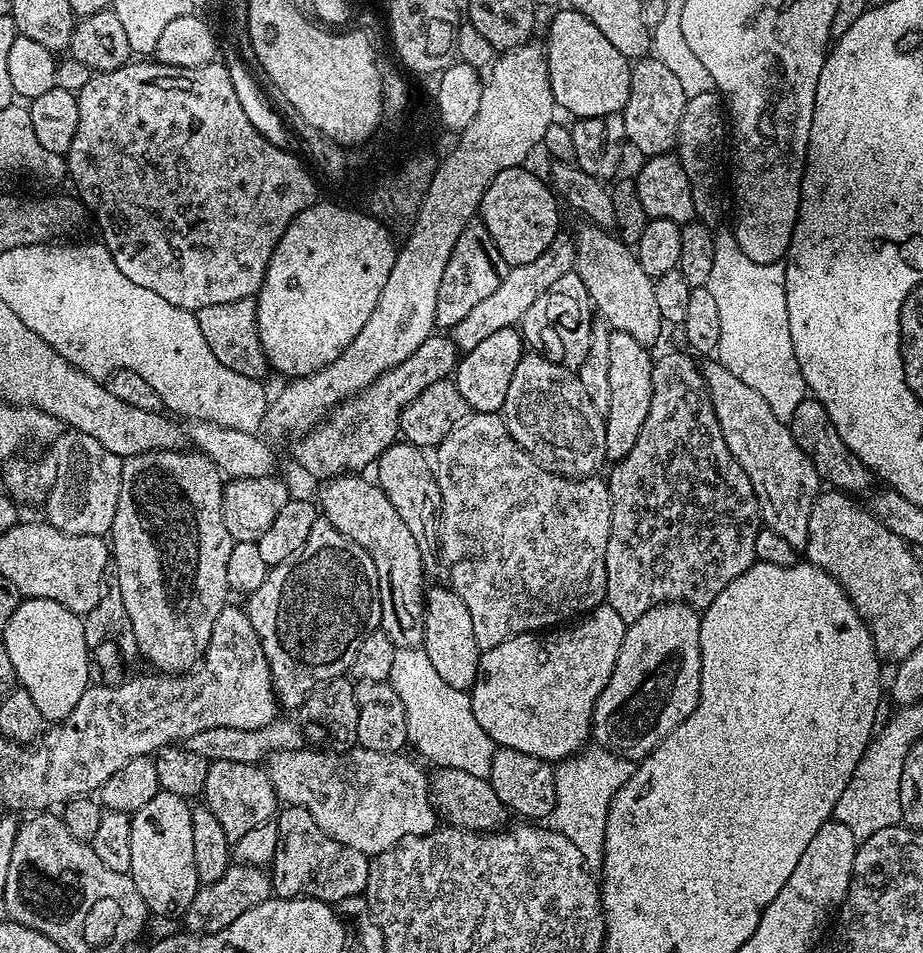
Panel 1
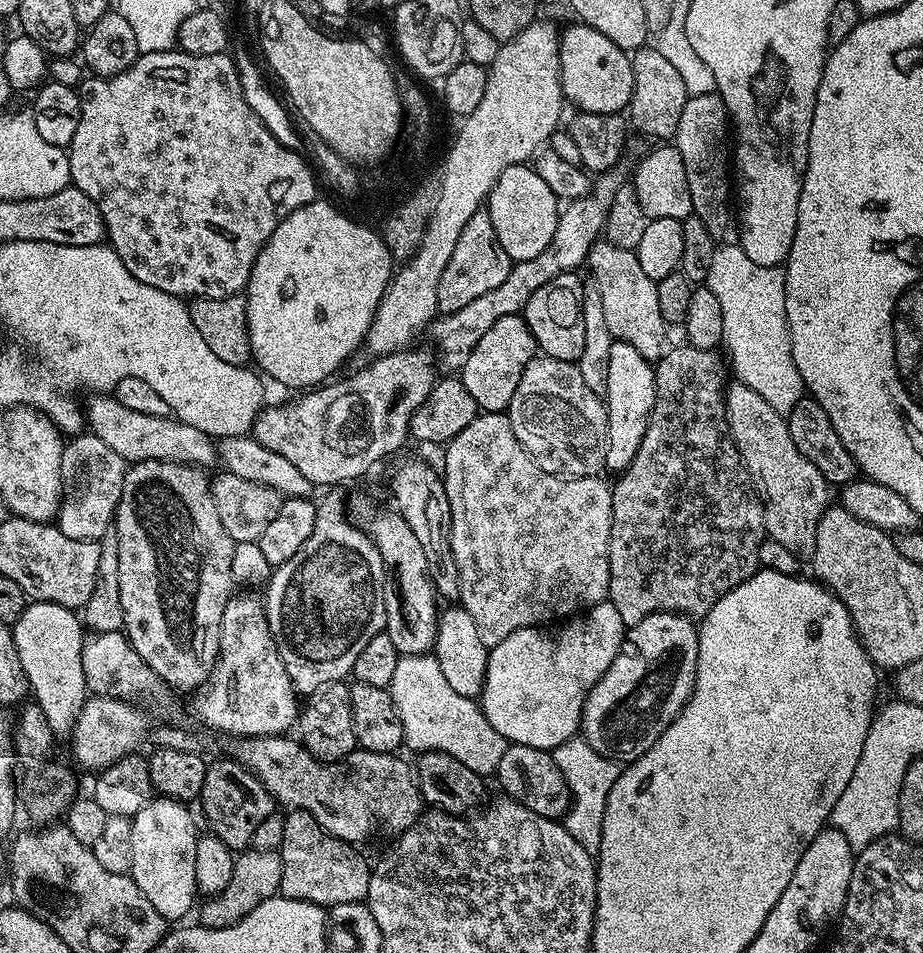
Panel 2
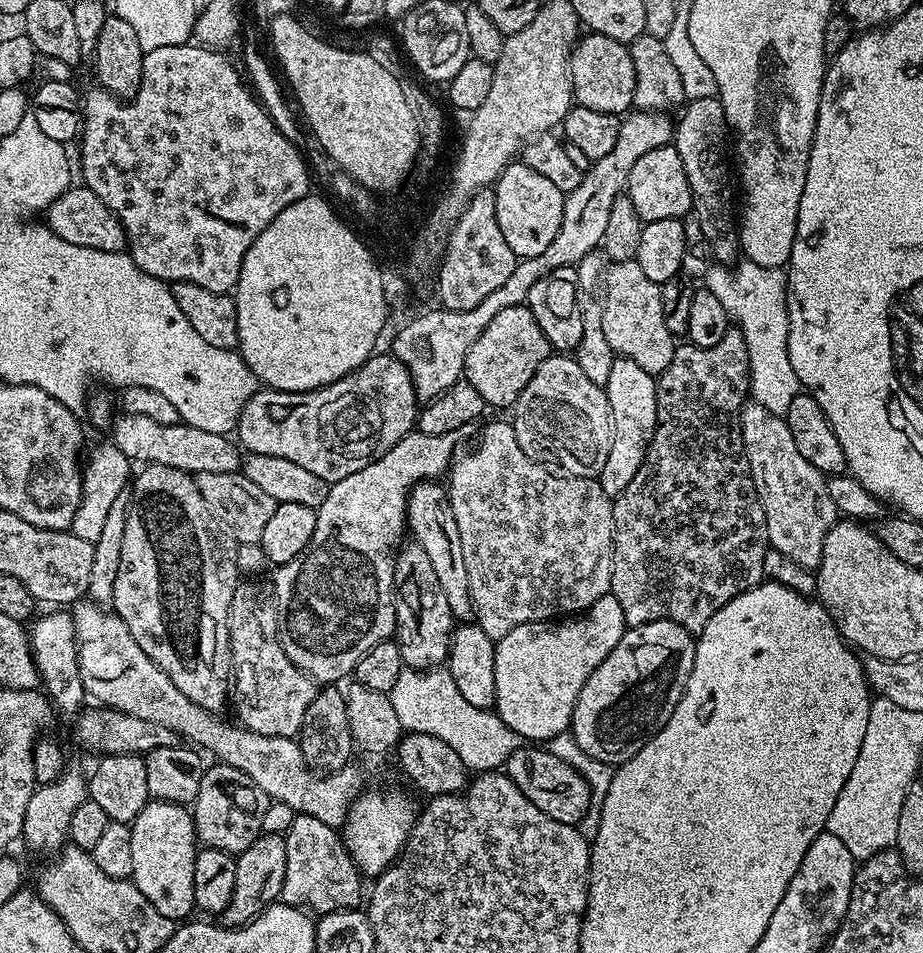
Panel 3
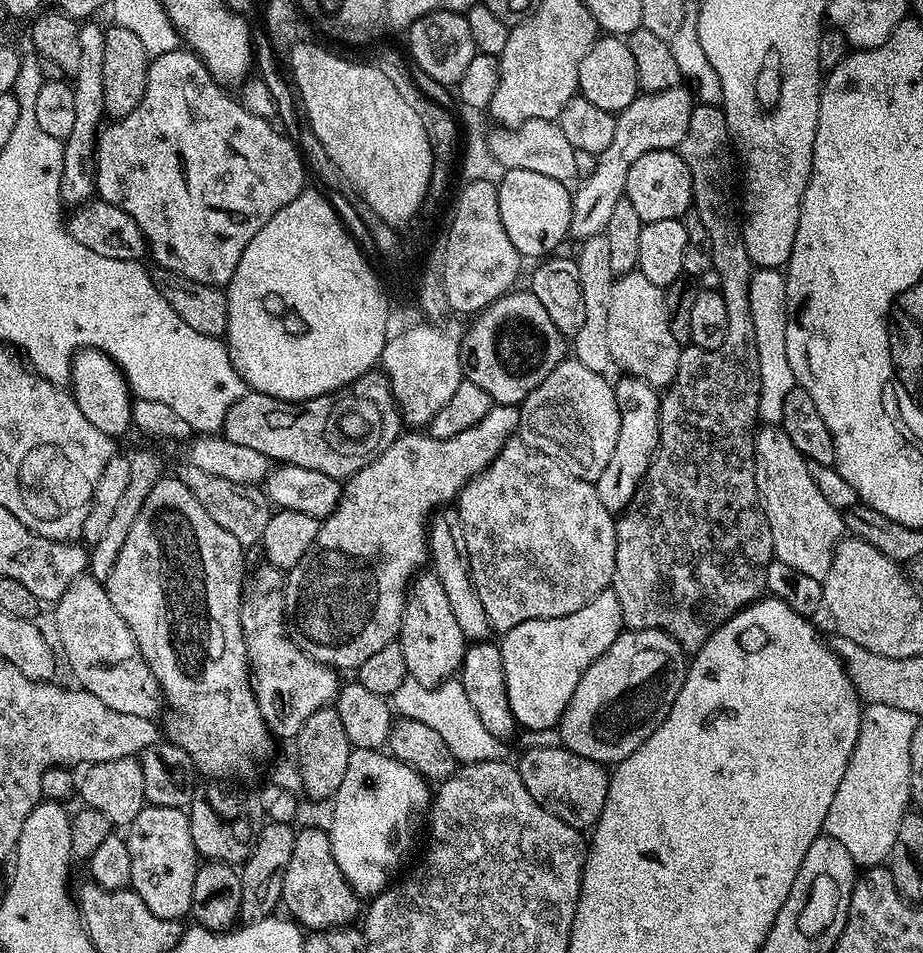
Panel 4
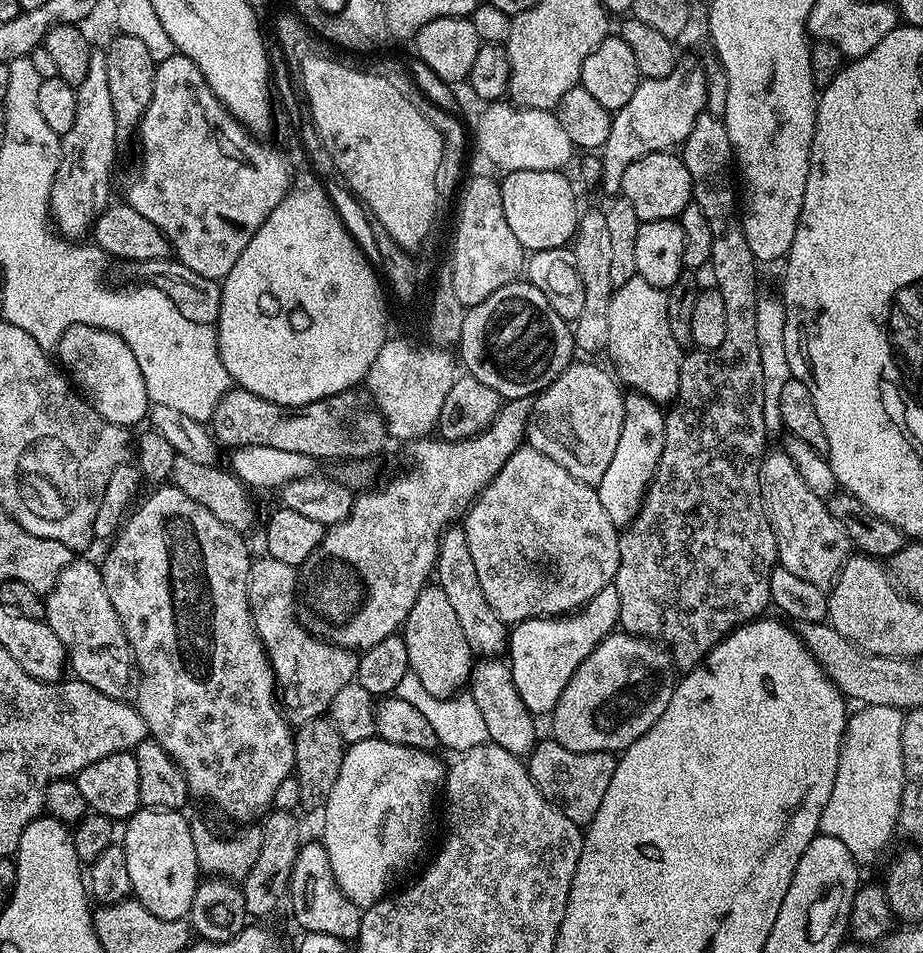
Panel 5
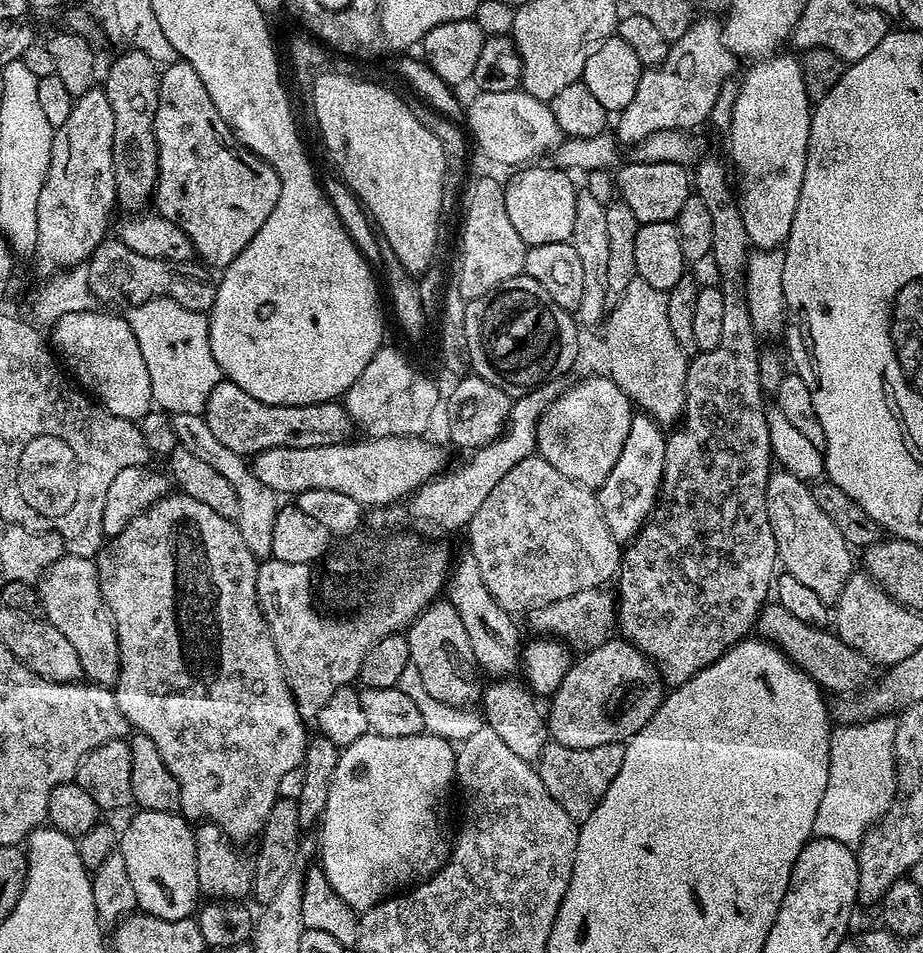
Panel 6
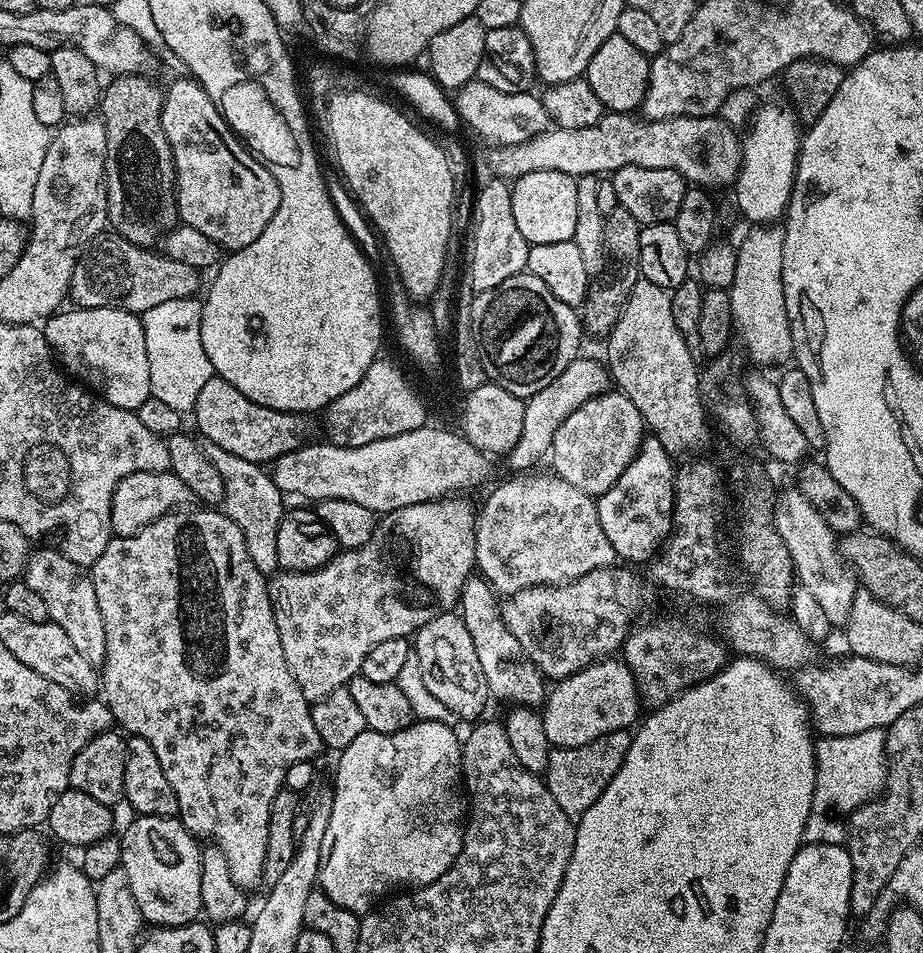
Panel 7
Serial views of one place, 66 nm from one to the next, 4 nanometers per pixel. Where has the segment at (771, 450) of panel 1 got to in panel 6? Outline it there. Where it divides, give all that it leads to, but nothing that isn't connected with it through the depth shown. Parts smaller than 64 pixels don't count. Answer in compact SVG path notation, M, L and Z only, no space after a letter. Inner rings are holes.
M776 470L768 477L768 521L776 539L776 554L783 571L787 575L798 578L818 598L822 598L829 606L835 605L842 594L842 586L851 578L853 549L842 538L842 533L830 517L818 507L812 488L794 474Z

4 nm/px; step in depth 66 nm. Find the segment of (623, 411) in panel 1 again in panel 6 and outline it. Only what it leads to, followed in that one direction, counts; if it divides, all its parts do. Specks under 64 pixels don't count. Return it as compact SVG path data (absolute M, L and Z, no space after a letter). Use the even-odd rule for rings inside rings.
M633 415L630 422L630 434L626 434L622 454L618 454L618 462L614 462L614 470L610 470L606 482L601 484L596 492L602 518L606 518L606 526L610 534L614 534L616 540L630 542L651 516L658 499L665 458L665 429L657 424L652 416Z

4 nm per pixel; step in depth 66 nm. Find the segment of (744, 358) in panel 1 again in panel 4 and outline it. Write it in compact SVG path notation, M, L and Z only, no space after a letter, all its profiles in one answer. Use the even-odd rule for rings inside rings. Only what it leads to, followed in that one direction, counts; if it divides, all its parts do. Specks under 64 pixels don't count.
M756 268L753 271L750 282L750 318L754 318L754 342L758 346L759 419L765 425L779 426L782 422L782 402L786 402L786 394L790 394L790 390L797 387L794 370L790 370L790 358L786 358L788 299L783 271L775 268Z

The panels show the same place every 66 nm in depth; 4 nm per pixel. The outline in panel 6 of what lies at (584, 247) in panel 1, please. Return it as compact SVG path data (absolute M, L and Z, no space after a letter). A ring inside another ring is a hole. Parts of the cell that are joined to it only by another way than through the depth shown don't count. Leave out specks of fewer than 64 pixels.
M639 278L621 294L617 304L611 305L604 328L604 352L608 355L607 375L627 394L628 399L643 415L652 416L661 426L672 426L684 415L686 406L686 374L690 357L678 346L674 333L670 331L670 317L666 314L668 293L650 286L650 282Z

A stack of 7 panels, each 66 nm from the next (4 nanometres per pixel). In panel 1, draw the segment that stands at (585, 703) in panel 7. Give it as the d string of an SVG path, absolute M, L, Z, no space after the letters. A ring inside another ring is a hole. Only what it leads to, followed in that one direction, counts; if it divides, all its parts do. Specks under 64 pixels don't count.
M659 604L625 627L618 662L614 662L610 682L598 694L592 715L591 739L599 747L639 762L694 714L700 701L700 618L701 613L690 604Z

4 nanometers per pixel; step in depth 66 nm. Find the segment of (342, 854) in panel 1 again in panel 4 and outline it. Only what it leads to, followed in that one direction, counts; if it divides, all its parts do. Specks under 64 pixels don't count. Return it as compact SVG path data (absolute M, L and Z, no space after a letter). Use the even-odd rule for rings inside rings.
M300 828L294 838L294 850L290 853L290 866L286 866L286 878L282 882L280 895L287 915L304 930L341 928L353 923L361 915L362 900L346 882L338 862L334 860L334 850L327 831L321 828Z

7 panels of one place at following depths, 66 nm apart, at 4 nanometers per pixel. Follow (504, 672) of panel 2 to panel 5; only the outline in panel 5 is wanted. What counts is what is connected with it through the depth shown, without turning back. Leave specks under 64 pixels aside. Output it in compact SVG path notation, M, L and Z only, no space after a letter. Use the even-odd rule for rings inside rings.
M610 583L600 591L593 600L583 608L563 616L535 616L533 620L524 620L511 629L506 649L506 659L512 667L514 686L518 686L518 698L534 714L551 713L553 706L562 698L562 690L566 690L566 682L578 670L580 663L604 641L620 622L620 595L615 583Z

